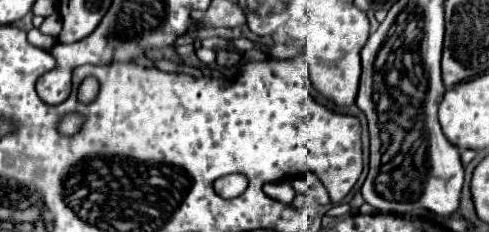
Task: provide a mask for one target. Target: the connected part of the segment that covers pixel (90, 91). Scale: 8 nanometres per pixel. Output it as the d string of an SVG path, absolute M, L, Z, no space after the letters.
M87 77L79 87L78 99L82 103L90 103L95 99L99 91L99 85L94 77Z

